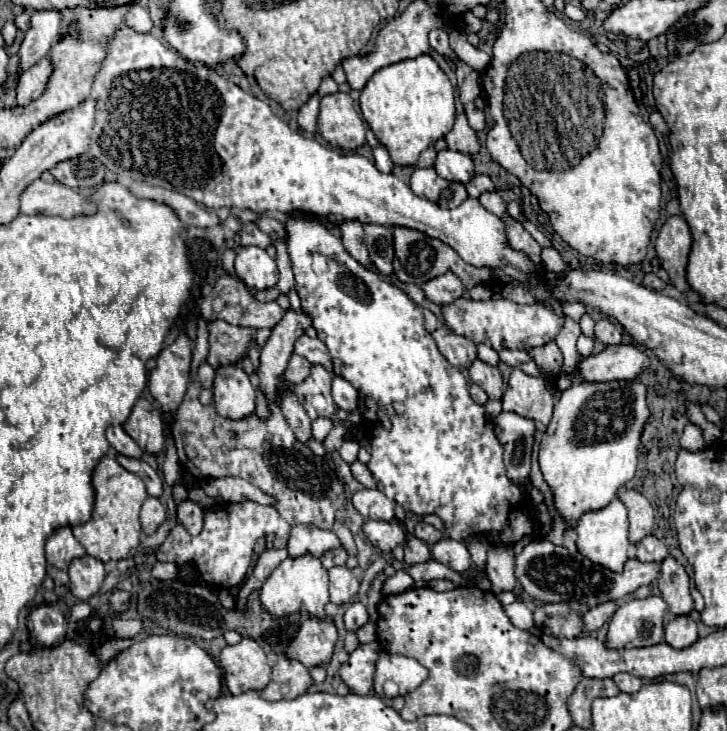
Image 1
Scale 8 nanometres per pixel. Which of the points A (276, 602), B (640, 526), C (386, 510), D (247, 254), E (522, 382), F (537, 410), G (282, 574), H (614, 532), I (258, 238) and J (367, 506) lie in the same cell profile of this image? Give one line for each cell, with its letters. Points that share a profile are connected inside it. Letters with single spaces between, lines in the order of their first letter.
A G
B
C J
D
E F
H
I

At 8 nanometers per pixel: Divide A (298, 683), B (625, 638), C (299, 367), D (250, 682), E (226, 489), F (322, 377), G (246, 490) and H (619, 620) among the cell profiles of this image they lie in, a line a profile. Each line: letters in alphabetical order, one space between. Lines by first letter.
A
B H
C
D
E G
F

